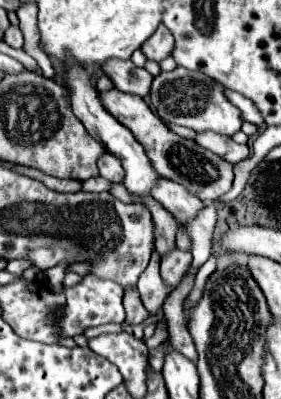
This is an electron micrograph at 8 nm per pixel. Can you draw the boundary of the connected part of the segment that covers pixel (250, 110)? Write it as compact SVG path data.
M226 90L224 94L226 94L226 98L228 98L234 106L240 108L242 120L252 122L252 124L256 124L256 126L264 126L264 118L260 116L260 110L252 104L252 100L248 100L246 96L240 96L240 94L234 92L234 90Z

